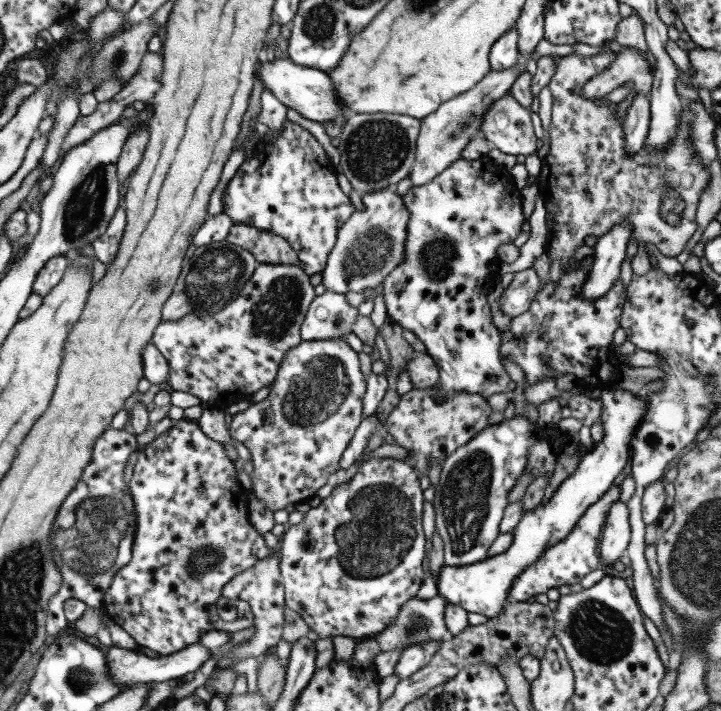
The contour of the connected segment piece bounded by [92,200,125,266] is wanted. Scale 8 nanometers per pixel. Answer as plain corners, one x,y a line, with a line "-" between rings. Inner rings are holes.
120,201
120,205
115,210
114,216
109,222
108,228
98,240
92,244
96,256
106,265
116,257
120,240
125,232
125,208

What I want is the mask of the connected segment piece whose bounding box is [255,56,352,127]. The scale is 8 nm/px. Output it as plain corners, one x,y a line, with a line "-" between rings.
286,56
276,58
273,61
263,59
258,66
256,66
256,75
263,81
263,88
270,89
272,95
280,100
287,108
290,107
298,111
302,117
314,122
321,123
322,125
327,122
335,122
344,126
348,113
339,98
334,83
332,83
331,76
327,72
308,68
306,66
298,66

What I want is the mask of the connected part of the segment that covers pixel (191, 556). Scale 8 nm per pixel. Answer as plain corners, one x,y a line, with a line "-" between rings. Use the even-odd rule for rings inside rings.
183,418
170,427
170,430
158,434
152,442
142,445
138,448
138,459
134,465
133,475
129,482
130,495
134,497
134,511
136,511
136,534
134,534
134,542
132,544
132,560
126,566
122,566
112,580
111,586
106,590
102,602
102,612
107,618
121,627
124,631
132,636
137,643
138,649
151,653
152,655
170,655
184,650
184,648
192,644
201,642
201,637
210,631
228,631
229,633
238,632
248,627
254,626
254,616
250,611
248,603
242,601
241,609
236,614
234,622
224,622
217,614
217,601
223,596
225,584
231,582
236,574
244,572
256,565
258,560
270,556
271,549
266,545
264,537
258,533
258,529
250,523
249,513
247,512
248,503
250,501
250,491
240,485
236,476
238,471
235,467
236,462
230,460
226,453
224,444
212,440
202,432
196,421

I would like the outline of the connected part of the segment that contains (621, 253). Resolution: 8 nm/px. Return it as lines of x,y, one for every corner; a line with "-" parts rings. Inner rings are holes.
622,220
620,224
604,237
597,240
592,269
582,283
580,296
588,302
602,298
620,278
620,266
627,258
626,249
630,241
630,222

